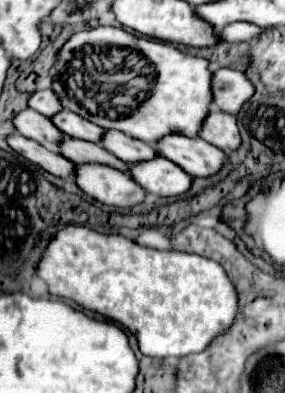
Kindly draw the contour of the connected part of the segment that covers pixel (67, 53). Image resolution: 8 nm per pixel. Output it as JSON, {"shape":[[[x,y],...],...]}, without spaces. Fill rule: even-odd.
{"shape":[[[89,30],[73,34],[59,52],[59,56],[61,60],[53,68],[53,90],[57,92],[65,110],[83,116],[105,130],[121,130],[147,144],[157,144],[157,138],[175,132],[189,138],[199,136],[201,122],[205,122],[205,114],[209,114],[213,102],[213,72],[209,70],[209,62],[205,58],[189,56],[169,42],[151,40],[127,32],[119,32],[117,42],[89,44]]]}

